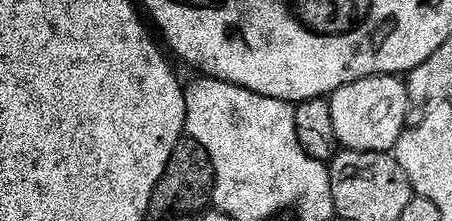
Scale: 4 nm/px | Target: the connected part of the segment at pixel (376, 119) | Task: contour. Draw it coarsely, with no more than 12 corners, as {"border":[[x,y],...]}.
{"border":[[397,75],[329,96],[347,151],[393,152],[412,114]]}

